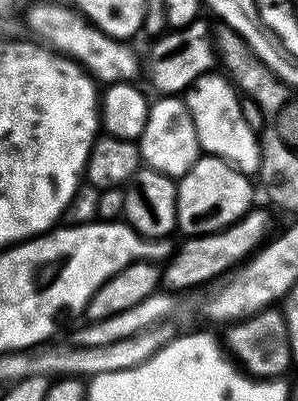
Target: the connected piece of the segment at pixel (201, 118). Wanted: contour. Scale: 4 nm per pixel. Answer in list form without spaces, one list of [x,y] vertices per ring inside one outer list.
[[[208,72],[196,79],[185,92],[185,101],[193,116],[200,149],[212,157],[222,157],[244,174],[258,173],[261,145],[258,133],[247,124],[241,100],[234,85],[224,76]]]

